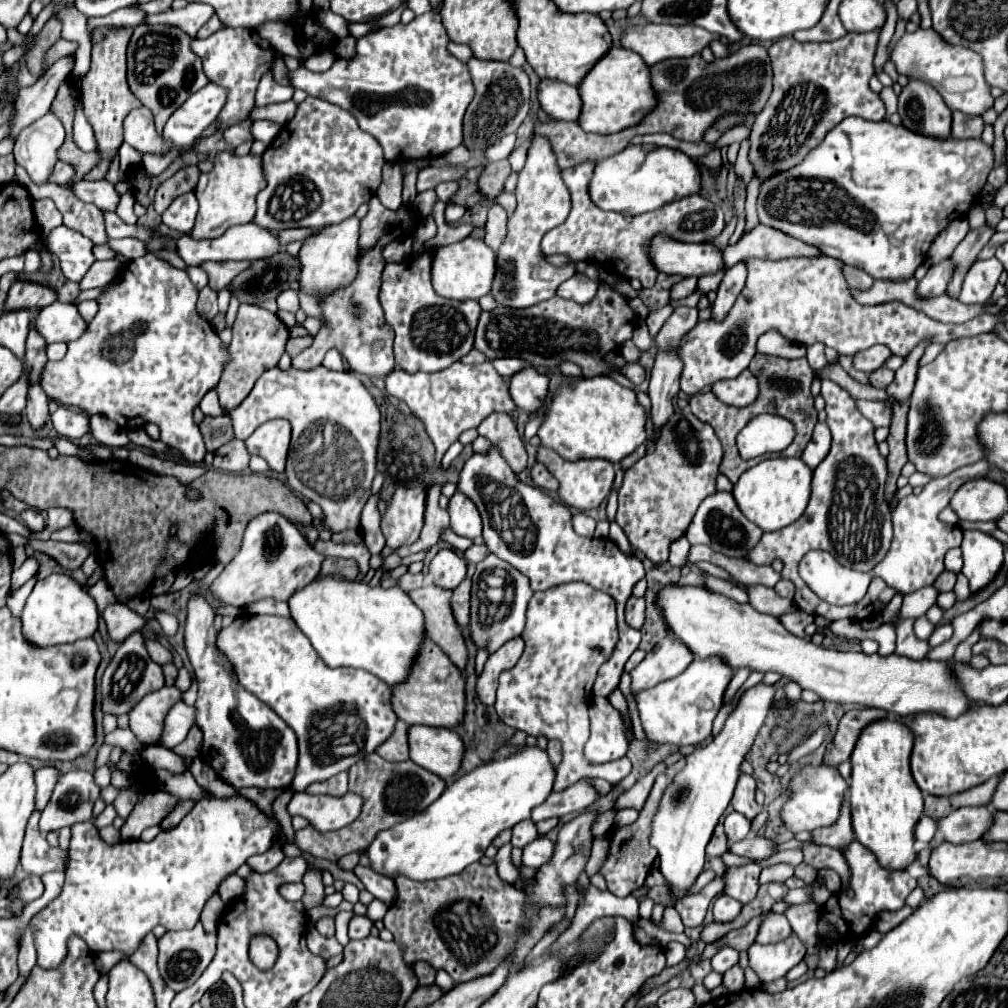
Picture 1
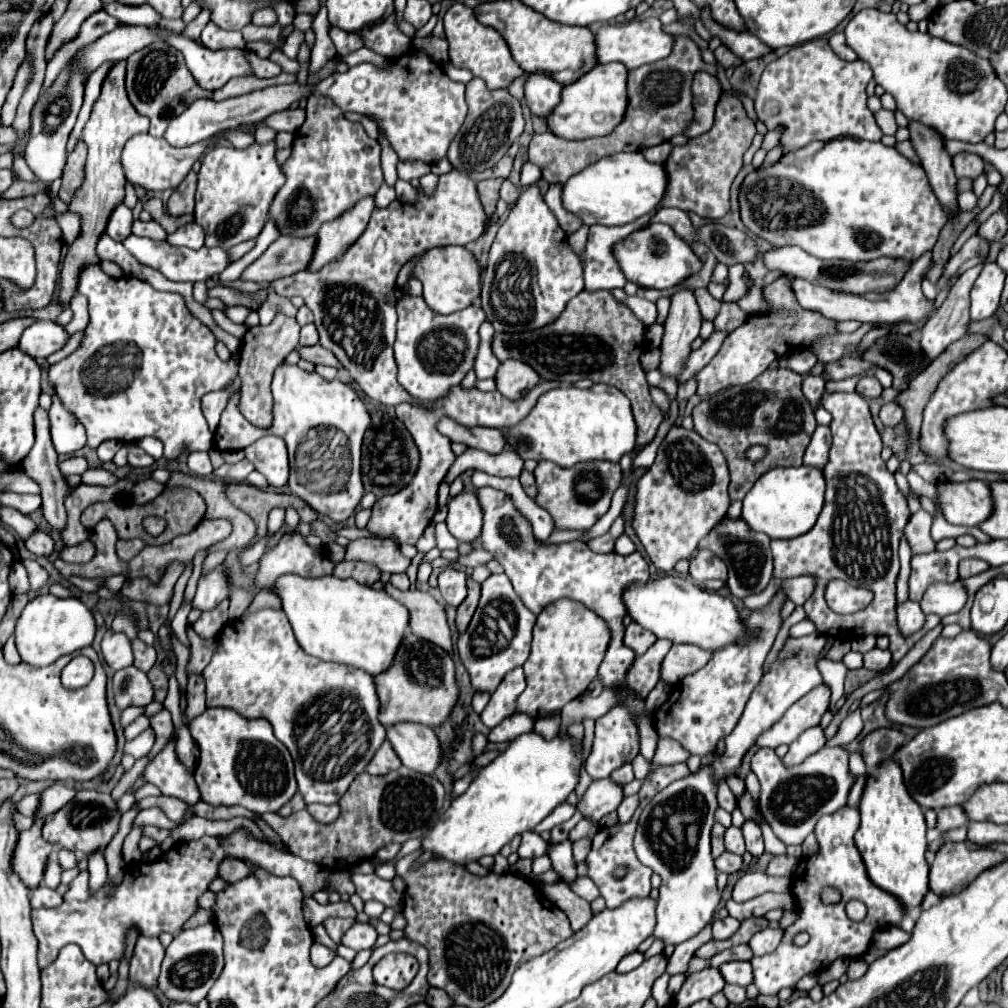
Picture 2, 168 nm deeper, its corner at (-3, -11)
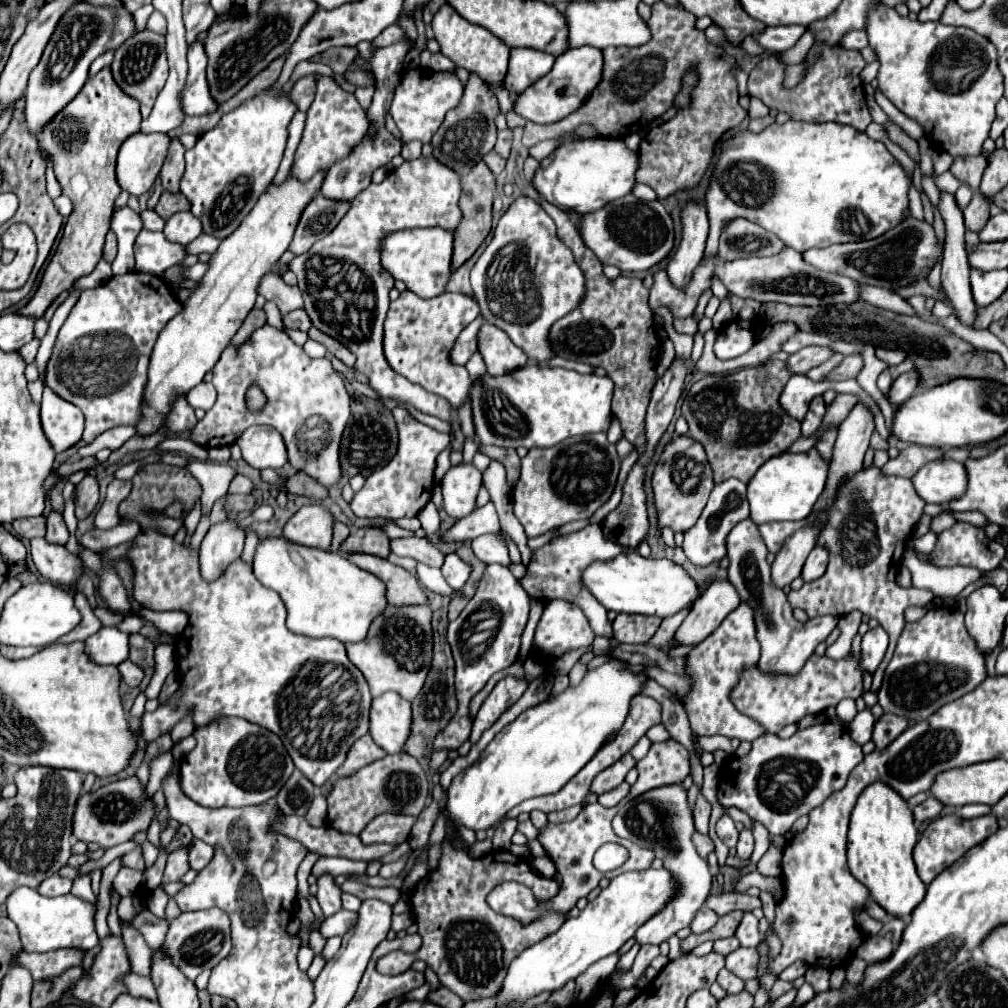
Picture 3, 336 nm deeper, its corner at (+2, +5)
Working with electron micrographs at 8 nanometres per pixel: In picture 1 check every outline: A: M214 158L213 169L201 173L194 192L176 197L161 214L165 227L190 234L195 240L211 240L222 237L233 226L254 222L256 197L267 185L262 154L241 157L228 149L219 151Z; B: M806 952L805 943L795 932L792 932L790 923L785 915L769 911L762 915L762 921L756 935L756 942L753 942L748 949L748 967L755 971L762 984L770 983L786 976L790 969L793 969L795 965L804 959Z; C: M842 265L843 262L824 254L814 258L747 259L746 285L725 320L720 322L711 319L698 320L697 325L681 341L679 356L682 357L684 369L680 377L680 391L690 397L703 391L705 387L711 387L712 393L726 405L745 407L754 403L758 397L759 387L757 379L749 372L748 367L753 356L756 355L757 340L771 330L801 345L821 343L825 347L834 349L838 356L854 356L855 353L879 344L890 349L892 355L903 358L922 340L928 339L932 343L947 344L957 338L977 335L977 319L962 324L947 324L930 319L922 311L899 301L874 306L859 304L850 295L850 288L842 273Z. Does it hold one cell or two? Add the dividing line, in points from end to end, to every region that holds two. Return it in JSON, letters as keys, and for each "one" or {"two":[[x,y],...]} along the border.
{"A":{"two":[[194,191],[194,197],[197,201],[197,212],[190,233]]},"B":{"two":[[792,933],[783,940],[776,942],[755,942]]},"C":{"two":[[747,370],[742,370],[733,378],[717,380],[710,386]]}}

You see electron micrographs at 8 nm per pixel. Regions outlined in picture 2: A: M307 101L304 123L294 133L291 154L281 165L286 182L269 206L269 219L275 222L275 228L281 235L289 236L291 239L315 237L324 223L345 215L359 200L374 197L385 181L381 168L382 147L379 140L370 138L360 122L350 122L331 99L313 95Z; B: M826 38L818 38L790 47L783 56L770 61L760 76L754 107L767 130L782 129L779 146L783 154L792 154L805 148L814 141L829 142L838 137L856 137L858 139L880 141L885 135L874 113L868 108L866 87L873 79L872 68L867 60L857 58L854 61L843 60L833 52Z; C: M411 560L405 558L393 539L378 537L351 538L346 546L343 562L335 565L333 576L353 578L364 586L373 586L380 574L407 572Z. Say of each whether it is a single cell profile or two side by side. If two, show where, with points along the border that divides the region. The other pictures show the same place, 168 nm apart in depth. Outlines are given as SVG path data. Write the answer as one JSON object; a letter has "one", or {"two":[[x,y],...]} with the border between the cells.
{"A":"one","B":"one","C":{"two":[[343,561],[371,563],[380,573]]}}

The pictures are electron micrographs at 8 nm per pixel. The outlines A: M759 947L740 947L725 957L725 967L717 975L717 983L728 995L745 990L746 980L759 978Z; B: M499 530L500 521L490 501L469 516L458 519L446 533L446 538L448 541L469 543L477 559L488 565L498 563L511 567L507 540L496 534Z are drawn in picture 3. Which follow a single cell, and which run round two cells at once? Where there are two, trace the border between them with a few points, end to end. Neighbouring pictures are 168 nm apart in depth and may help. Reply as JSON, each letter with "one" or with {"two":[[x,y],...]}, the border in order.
{"A":{"two":[[723,967],[726,967],[744,980]]},"B":{"two":[[495,534],[484,533],[468,542]]}}

